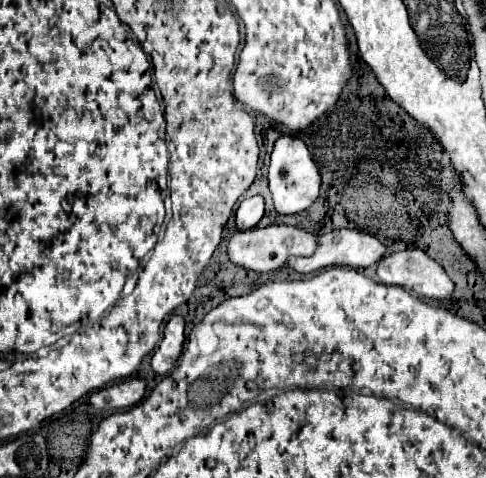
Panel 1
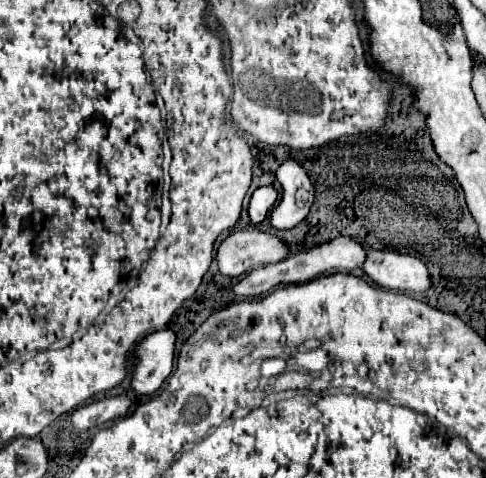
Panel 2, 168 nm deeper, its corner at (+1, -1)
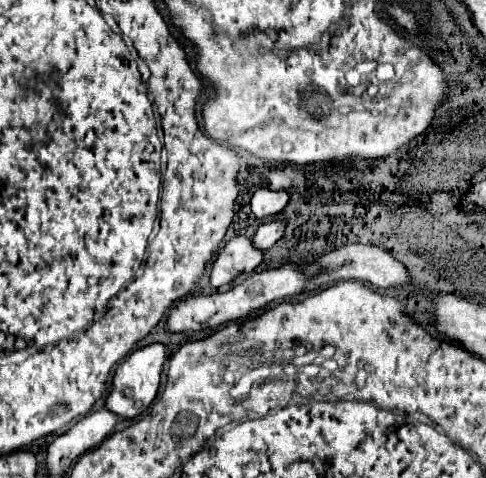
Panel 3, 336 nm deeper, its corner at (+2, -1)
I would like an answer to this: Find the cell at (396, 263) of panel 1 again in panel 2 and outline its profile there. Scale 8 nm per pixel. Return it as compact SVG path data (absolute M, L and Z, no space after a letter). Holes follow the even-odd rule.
M370 250L364 272L386 290L422 294L432 288L432 276L426 264L410 254Z

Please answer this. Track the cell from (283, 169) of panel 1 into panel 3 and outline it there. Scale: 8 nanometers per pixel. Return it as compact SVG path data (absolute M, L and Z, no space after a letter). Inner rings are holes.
M281 220L261 224L253 236L253 246L261 252L267 252L281 236L283 236L283 222Z

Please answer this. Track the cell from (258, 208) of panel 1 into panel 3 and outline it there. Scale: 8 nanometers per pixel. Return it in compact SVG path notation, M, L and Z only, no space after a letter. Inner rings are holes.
M261 188L253 194L251 198L251 210L257 218L267 218L267 216L277 216L279 212L283 212L283 208L289 202L289 194L285 190L267 190Z

